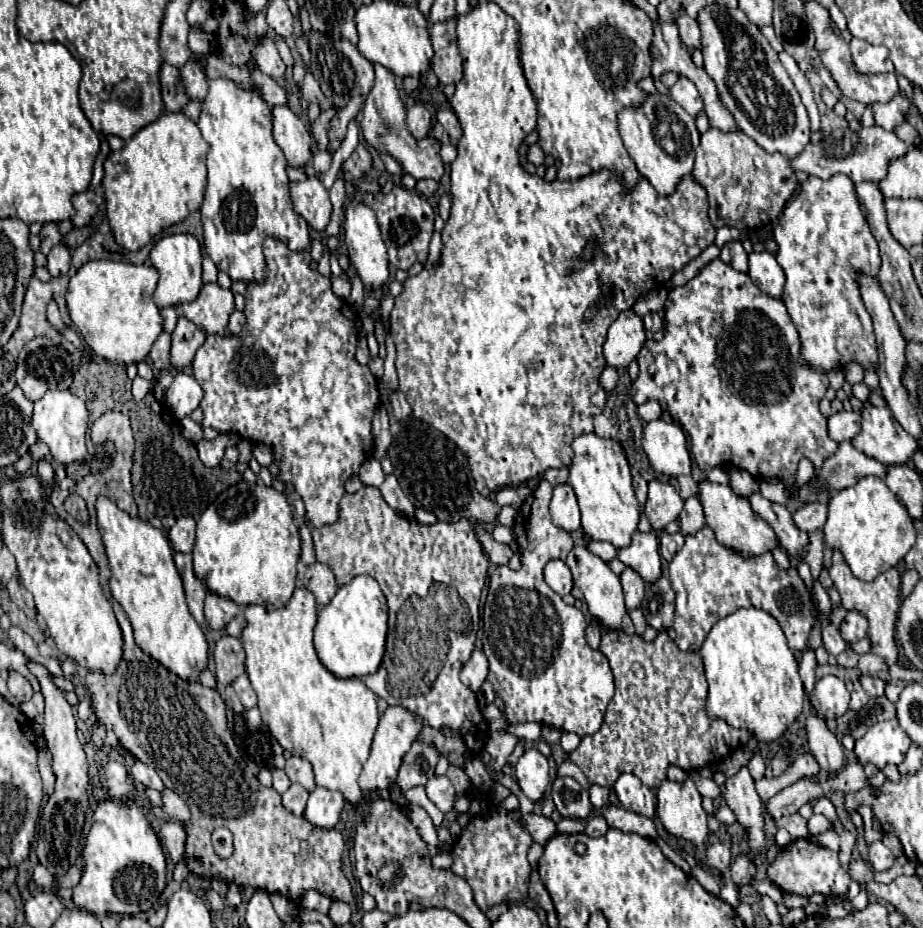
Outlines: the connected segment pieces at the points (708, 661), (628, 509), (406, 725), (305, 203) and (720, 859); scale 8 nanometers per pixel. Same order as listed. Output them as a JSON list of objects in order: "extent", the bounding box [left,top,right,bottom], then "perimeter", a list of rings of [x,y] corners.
[{"extent":[700,607,804,743],"perimeter":[[[742,607],[718,619],[700,647],[700,657],[704,661],[708,679],[706,713],[710,719],[722,719],[736,729],[748,729],[756,741],[772,743],[778,741],[802,713],[804,685],[798,675],[798,663],[794,659],[794,653],[786,645],[786,637],[780,625],[766,611],[756,607]]]},{"extent":[568,433,640,549],"perimeter":[[[584,433],[578,439],[574,439],[572,451],[574,451],[574,455],[572,455],[572,463],[570,463],[570,481],[568,483],[572,485],[580,511],[582,511],[584,533],[590,535],[594,541],[608,541],[616,549],[626,547],[630,543],[632,531],[636,531],[636,527],[638,527],[640,507],[638,507],[638,499],[636,499],[634,487],[632,487],[630,463],[624,455],[622,445],[616,439],[604,439],[604,437],[598,437],[596,433]]]},{"extent":[360,707,422,799],"perimeter":[[[388,707],[386,709],[386,713],[380,717],[370,757],[362,769],[362,775],[360,775],[360,789],[364,793],[364,799],[368,799],[368,795],[374,795],[376,791],[388,789],[390,783],[396,781],[398,767],[400,767],[406,751],[410,749],[410,745],[418,737],[420,729],[422,729],[420,719],[416,719],[416,715],[412,715],[410,711],[404,711],[402,707]]]},{"extent":[290,177,332,233],"perimeter":[[[308,177],[304,183],[292,183],[290,197],[296,213],[302,215],[316,233],[324,233],[332,217],[332,203],[328,189],[320,183],[320,179]]]},{"extent":[706,843,732,871],"perimeter":[[[714,843],[706,849],[706,857],[708,857],[708,863],[718,869],[718,871],[724,871],[726,867],[730,867],[732,863],[732,853],[730,853],[730,847],[724,845],[724,843]]]}]

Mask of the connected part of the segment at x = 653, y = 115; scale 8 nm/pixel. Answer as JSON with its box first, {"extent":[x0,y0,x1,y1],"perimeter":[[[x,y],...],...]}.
{"extent":[618,93,700,195],"perimeter":[[[650,93],[640,105],[624,107],[618,113],[618,129],[624,141],[624,147],[632,161],[636,163],[640,175],[644,175],[660,195],[670,195],[676,189],[676,183],[692,171],[694,155],[700,141],[696,121],[688,115],[670,95]]]}

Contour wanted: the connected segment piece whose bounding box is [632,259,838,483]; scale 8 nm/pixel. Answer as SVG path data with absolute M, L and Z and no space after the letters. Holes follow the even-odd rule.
M714 259L710 261L694 279L690 279L684 287L676 287L668 293L668 301L666 301L666 307L664 307L664 319L666 319L666 327L664 327L664 337L660 341L646 341L640 355L638 355L638 365L640 365L640 375L638 379L632 383L632 399L636 405L648 401L648 399L656 399L664 411L668 411L672 415L674 421L678 421L684 431L688 433L690 437L690 449L694 453L694 459L698 463L698 467L706 473L710 469L714 469L716 465L722 465L722 463L734 463L738 465L740 469L746 469L750 475L758 477L758 479L768 479L768 477L778 477L782 481L792 481L796 477L796 467L798 467L798 461L802 457L808 457L812 463L814 463L814 469L820 469L820 463L832 455L838 447L838 443L834 443L830 437L828 437L828 427L826 427L826 417L818 411L818 403L820 399L826 395L826 389L828 389L828 377L824 373L818 373L818 371L812 371L812 369L806 369L806 367L800 367L798 363L798 351L800 351L800 339L798 339L798 331L784 307L784 303L780 299L774 299L774 297L766 297L762 291L758 291L758 287L754 287L754 283L748 279L746 273L738 273L734 271L732 267L728 267L726 263L722 263L720 259ZM730 283L734 285L734 305L730 305L730 319L722 321L720 325L721 313L724 312L723 299L728 295L728 289L730 289ZM718 371L720 371L720 377L722 377L722 383L726 383L726 387L730 387L730 393L734 393L734 397L730 394L724 393L721 388L721 378L718 377Z

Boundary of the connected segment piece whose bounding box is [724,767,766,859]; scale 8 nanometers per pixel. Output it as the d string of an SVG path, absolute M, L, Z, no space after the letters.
M742 767L734 777L728 777L724 799L726 805L734 811L736 821L746 831L750 857L756 859L766 849L764 803L754 789L754 781L748 773L748 767Z

